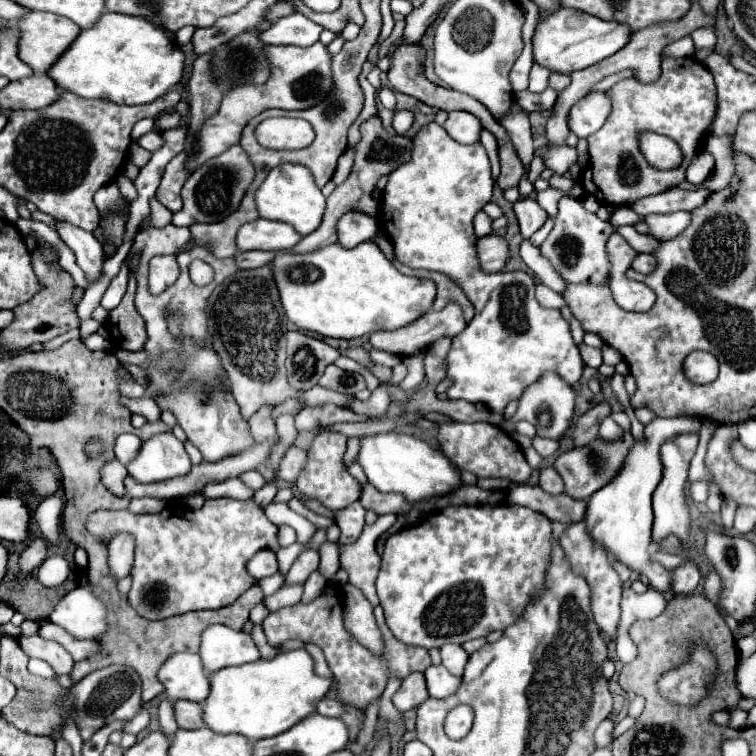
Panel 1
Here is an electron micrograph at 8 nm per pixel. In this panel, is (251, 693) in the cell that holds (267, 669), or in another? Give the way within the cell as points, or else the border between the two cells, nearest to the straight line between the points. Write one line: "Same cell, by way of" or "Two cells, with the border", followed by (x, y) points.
Same cell, by way of (256, 682)

